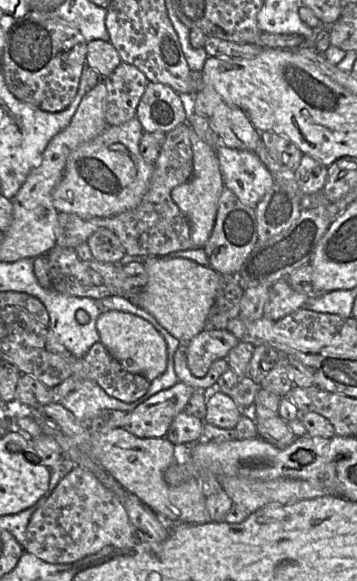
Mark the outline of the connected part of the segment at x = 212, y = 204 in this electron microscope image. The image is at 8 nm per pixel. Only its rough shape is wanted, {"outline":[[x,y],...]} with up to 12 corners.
{"outline":[[191,127],[193,175],[171,197],[193,248],[214,227],[224,182],[216,150]]}

